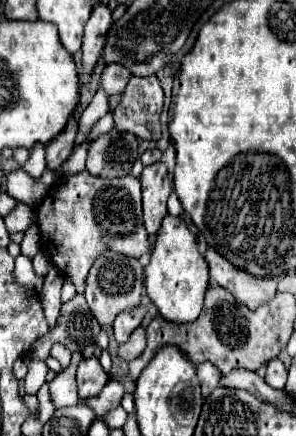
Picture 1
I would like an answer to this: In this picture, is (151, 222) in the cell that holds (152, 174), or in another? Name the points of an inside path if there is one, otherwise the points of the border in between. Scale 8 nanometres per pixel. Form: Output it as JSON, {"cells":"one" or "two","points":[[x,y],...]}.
{"cells":"one","points":[[154,198]]}

